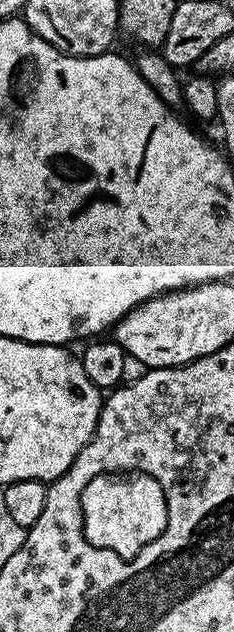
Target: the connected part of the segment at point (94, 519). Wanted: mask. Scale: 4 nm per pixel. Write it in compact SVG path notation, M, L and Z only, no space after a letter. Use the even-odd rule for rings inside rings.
M107 474L92 478L82 491L82 534L92 548L103 548L111 557L130 560L144 546L148 546L166 529L168 510L164 490L160 490L160 482L151 476L141 474Z

